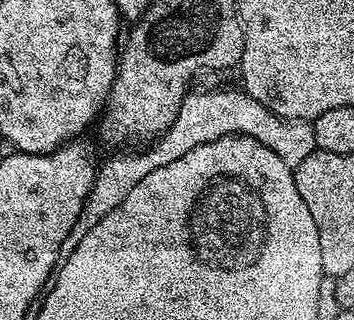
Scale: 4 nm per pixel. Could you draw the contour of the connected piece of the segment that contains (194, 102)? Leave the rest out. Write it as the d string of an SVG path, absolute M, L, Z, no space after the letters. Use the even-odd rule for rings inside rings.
M241 89L213 90L212 92L187 93L185 100L180 104L180 112L176 120L168 127L153 144L147 145L139 154L122 154L114 158L106 167L99 169L94 181L94 187L86 198L86 206L78 217L77 229L85 232L96 228L112 208L116 208L128 196L128 192L148 176L156 168L164 164L172 164L172 160L180 160L184 152L192 152L192 148L200 148L200 144L208 144L220 140L229 134L247 134L260 144L272 148L286 164L296 168L314 149L314 128L310 122L297 120L286 121L277 118L271 110L264 108L251 94ZM155 145L155 146L154 146ZM147 149L147 150L146 150Z

